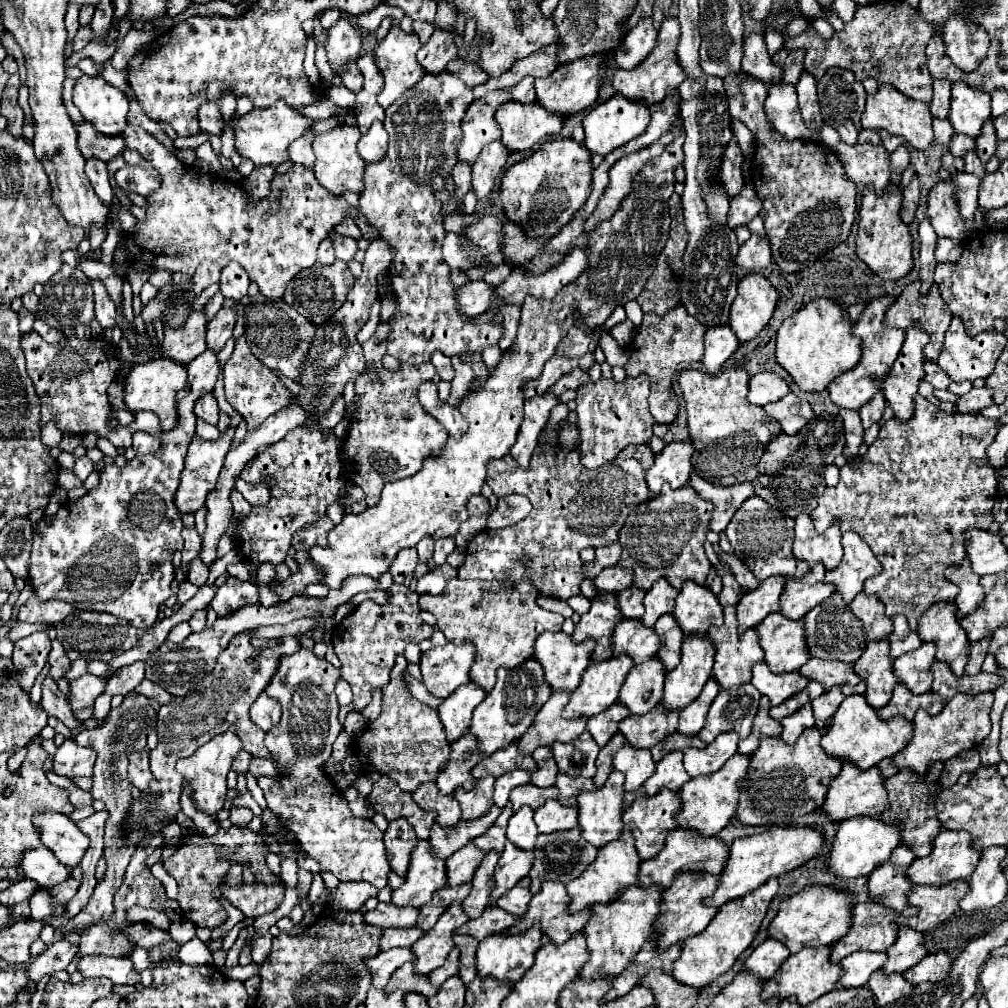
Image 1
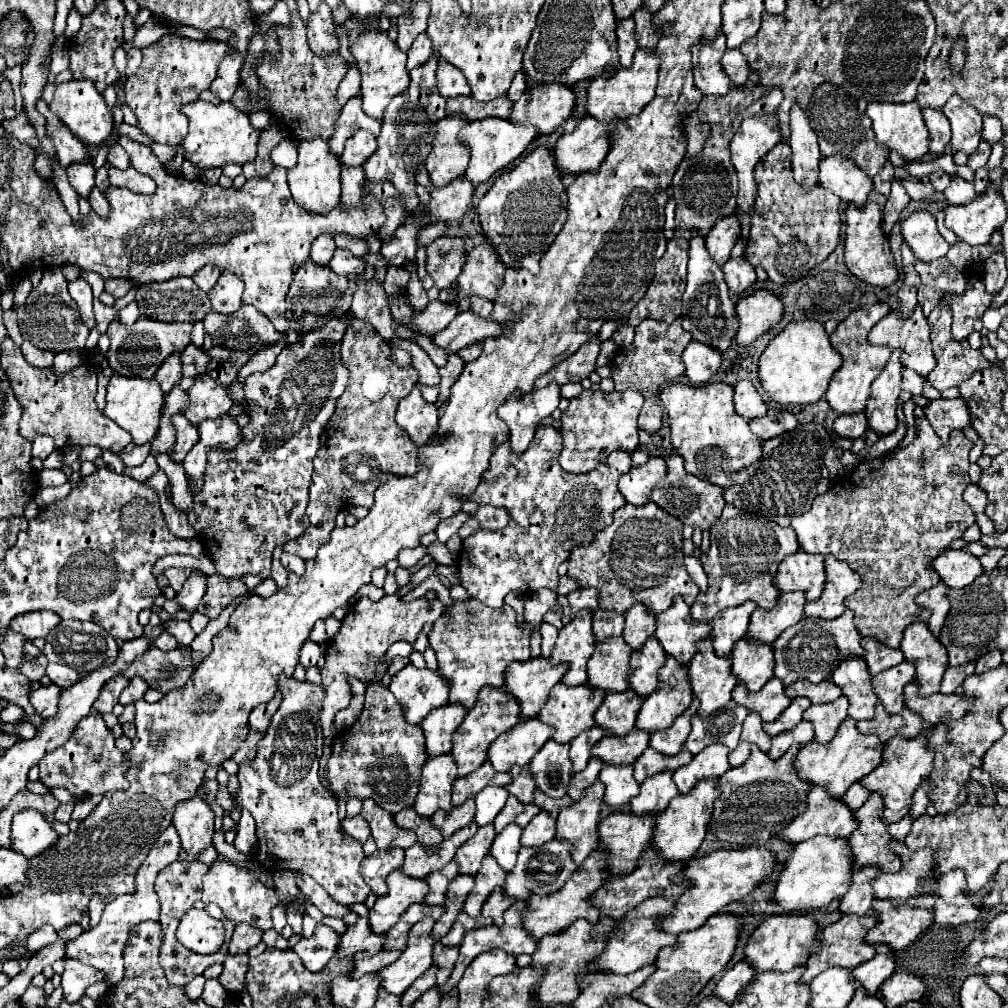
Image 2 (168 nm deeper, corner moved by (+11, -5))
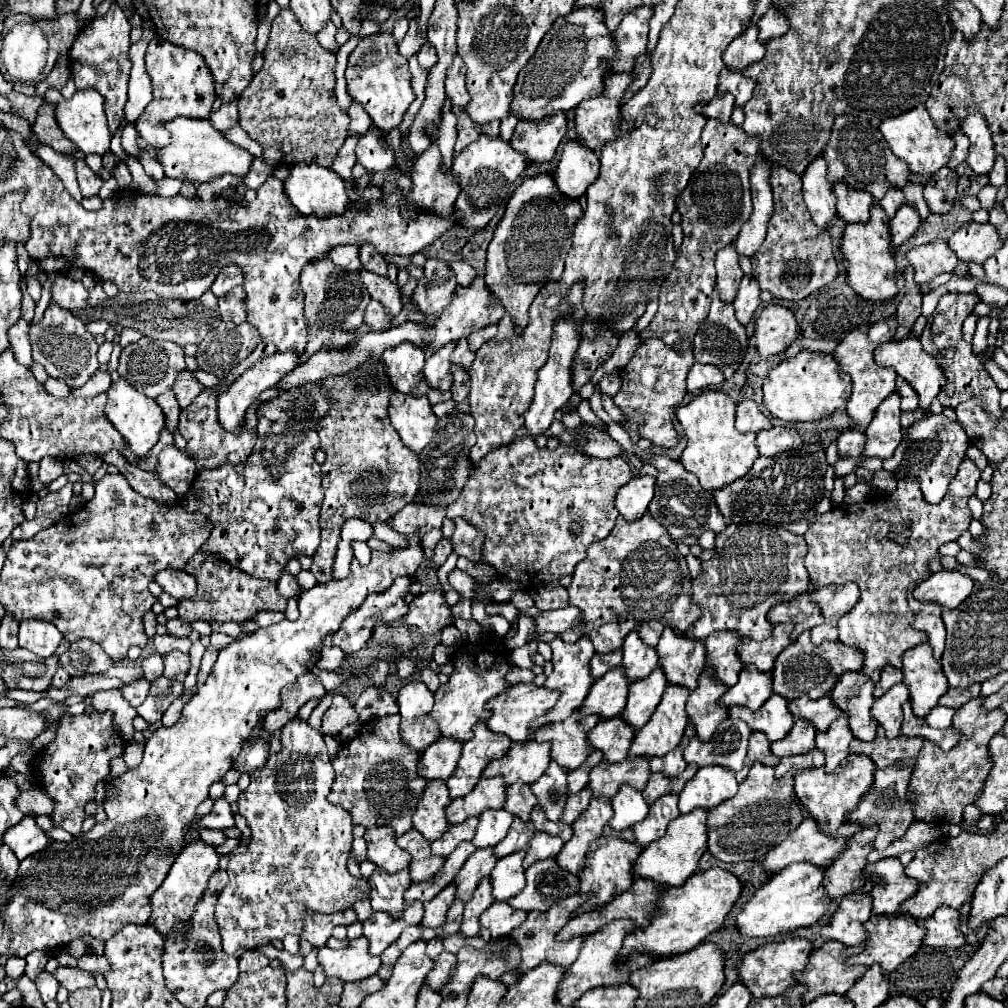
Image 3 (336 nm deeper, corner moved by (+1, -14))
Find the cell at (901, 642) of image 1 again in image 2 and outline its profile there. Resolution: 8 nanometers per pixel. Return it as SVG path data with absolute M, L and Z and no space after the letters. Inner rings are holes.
M864 639L864 649L866 649L864 659L868 663L870 675L876 675L904 661L904 655L900 655L900 649L884 647L884 643L876 643L876 639Z

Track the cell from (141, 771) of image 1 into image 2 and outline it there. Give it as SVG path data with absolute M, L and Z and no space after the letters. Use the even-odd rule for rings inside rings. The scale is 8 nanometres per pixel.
M90 713L76 725L72 737L62 747L40 759L40 781L48 787L64 787L76 799L108 791L120 791L128 787L128 779L124 779L128 771L128 759L124 755L126 753L116 747L116 739L106 727L102 715Z

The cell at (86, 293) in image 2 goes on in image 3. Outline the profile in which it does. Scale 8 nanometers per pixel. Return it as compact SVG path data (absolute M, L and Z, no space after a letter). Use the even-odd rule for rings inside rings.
M56 274L50 292L52 292L52 302L70 310L78 318L84 318L84 312L88 310L88 290L82 286L82 282L74 282L72 278Z

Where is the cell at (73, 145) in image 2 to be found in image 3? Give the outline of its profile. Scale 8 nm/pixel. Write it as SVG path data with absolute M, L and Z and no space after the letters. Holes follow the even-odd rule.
M42 104L38 108L36 120L32 124L32 132L36 134L38 142L54 148L60 154L70 154L74 150L74 144L70 144L70 140L66 140L66 136L62 136L64 132L58 128L56 118L54 118L54 104Z

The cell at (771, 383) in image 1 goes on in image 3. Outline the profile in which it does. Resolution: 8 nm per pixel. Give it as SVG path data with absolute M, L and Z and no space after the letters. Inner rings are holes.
M744 400L736 406L736 430L738 432L760 432L770 430L770 420L758 410L758 404L754 400Z

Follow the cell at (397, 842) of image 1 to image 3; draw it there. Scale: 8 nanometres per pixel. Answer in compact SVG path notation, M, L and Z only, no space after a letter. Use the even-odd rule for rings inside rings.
M380 868L368 880L370 884L370 906L374 912L386 912L392 918L398 918L404 910L404 892L410 888L408 870L388 874Z

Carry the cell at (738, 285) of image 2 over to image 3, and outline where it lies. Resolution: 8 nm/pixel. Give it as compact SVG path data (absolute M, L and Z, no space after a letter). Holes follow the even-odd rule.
M744 276L740 290L738 290L738 296L734 300L734 310L736 310L738 322L742 322L742 326L746 326L752 320L758 306L760 306L758 282L752 276Z

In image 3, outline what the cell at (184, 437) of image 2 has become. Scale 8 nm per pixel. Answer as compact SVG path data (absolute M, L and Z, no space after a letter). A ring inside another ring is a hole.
M168 446L158 454L154 476L162 476L168 488L172 488L182 498L188 492L190 482L196 478L196 466L186 452L176 450L176 446Z

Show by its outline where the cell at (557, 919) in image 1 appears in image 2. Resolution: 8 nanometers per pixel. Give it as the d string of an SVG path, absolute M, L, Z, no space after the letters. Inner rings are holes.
M516 901L516 903L504 913L504 925L502 925L502 927L492 925L492 927L482 927L482 929L468 931L468 933L464 935L464 941L460 943L460 957L458 957L458 961L456 961L454 973L452 973L452 977L448 979L448 983L440 987L440 991L442 991L442 993L448 993L452 987L456 987L458 981L460 981L460 977L462 977L462 973L464 973L464 969L470 965L470 961L472 961L476 955L480 955L480 953L484 953L484 951L490 951L492 947L500 947L500 949L504 949L508 955L520 955L520 953L532 955L532 953L536 951L536 947L538 947L538 941L534 941L534 939L524 931L524 925L522 925L522 919L524 919L522 915L524 915L524 913L528 913L528 903L526 903L526 901Z

